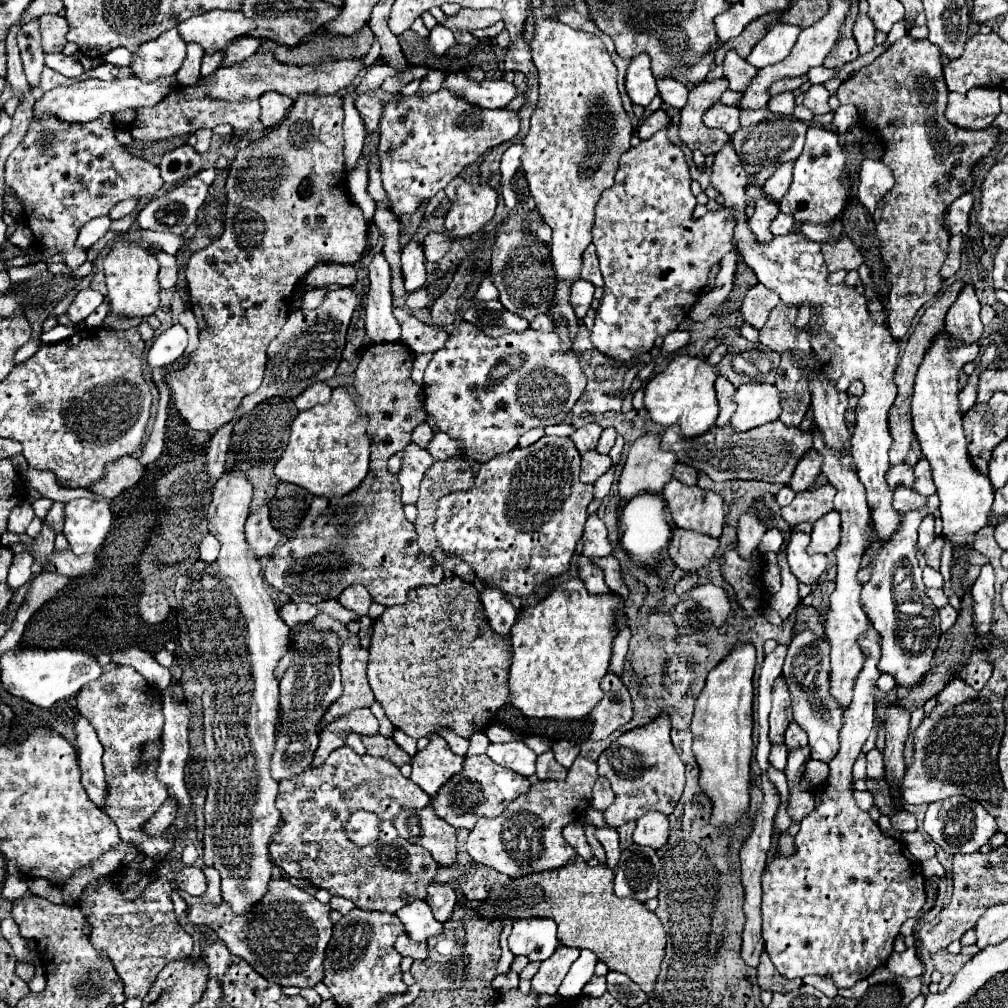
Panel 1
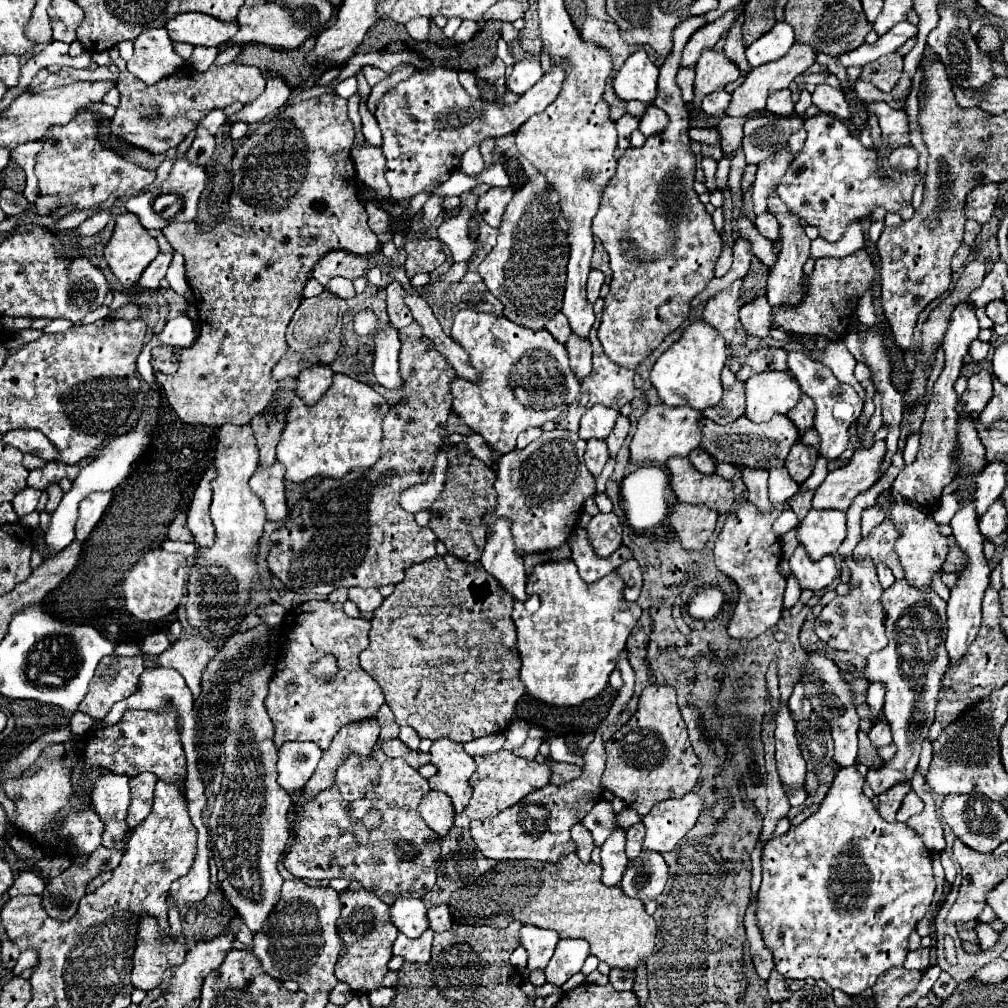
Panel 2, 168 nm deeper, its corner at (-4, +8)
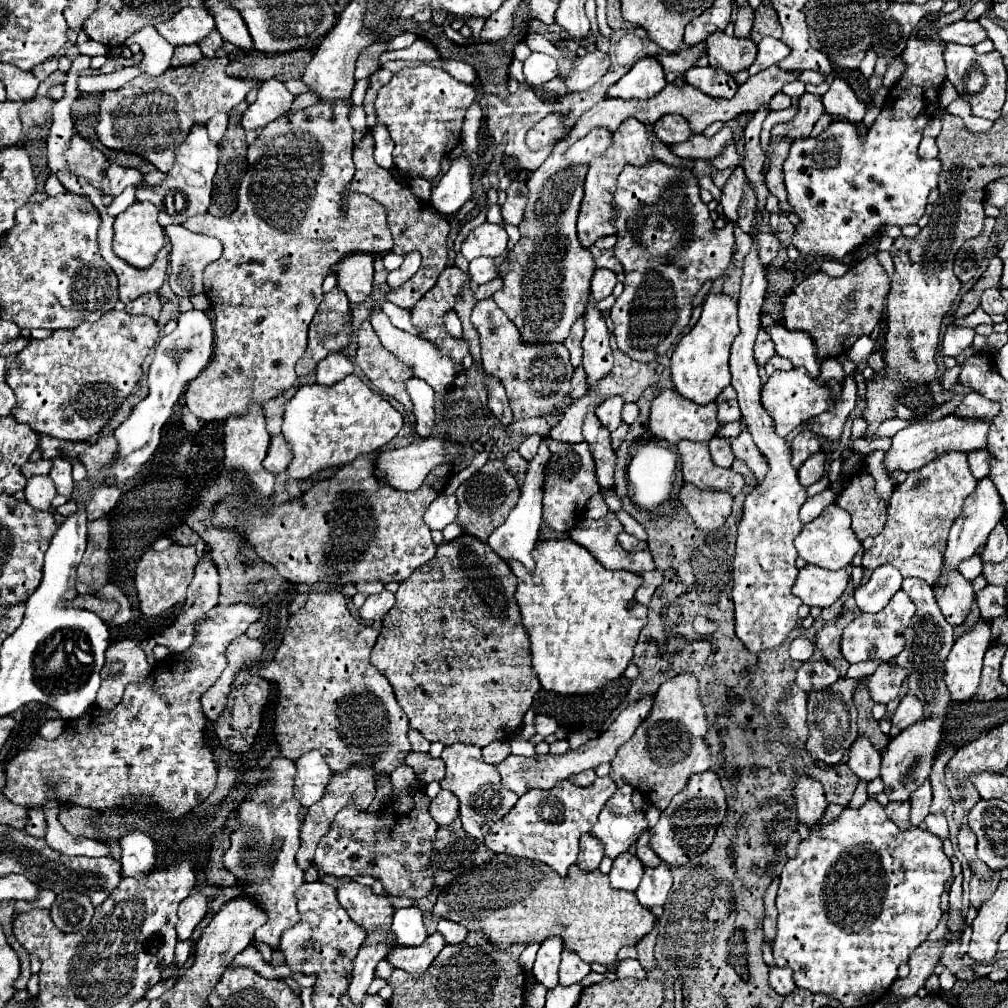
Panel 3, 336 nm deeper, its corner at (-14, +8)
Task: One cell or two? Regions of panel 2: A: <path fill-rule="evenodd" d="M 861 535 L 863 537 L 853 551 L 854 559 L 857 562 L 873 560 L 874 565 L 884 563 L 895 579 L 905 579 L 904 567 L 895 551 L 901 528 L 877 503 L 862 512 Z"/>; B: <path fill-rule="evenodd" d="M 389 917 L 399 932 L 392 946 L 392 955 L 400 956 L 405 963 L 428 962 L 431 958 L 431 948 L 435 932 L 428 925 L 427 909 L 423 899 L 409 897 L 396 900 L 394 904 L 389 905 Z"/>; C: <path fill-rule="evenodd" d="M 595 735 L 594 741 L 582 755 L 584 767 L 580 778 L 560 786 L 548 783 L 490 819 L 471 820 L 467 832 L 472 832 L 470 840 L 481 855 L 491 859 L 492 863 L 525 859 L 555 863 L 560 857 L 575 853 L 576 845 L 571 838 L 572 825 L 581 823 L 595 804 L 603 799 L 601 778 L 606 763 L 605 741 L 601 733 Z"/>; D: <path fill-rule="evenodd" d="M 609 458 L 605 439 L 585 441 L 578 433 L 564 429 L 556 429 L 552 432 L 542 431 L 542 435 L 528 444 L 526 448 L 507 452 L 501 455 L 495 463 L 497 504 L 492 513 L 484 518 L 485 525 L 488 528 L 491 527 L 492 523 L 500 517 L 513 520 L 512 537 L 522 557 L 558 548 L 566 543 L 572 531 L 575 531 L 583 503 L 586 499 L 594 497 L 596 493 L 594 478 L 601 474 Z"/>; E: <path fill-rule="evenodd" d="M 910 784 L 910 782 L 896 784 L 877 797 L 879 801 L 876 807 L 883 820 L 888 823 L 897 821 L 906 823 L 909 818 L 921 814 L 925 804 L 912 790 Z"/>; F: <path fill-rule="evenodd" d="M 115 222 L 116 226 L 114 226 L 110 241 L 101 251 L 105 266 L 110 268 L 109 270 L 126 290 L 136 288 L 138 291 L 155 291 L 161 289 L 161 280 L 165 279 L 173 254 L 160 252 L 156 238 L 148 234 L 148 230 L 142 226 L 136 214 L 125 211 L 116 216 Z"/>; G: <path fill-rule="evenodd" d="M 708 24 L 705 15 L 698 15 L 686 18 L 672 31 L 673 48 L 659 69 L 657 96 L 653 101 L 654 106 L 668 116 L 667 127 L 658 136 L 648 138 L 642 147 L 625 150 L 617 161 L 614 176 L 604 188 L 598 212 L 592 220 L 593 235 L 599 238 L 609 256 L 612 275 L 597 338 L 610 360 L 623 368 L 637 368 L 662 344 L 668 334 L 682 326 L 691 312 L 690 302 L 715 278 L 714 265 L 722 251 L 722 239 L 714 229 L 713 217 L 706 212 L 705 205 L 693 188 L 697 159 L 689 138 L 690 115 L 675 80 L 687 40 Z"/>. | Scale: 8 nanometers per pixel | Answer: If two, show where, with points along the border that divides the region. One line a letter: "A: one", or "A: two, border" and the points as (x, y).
A: two, border (886, 514), (883, 520), (863, 537)
B: two, border (429, 927), (415, 938), (408, 937), (401, 932), (399, 933)
C: one
D: two, border (586, 441), (583, 460), (587, 470), (594, 477)
E: two, border (912, 790), (903, 798), (899, 805), (895, 815), (897, 820)
F: two, border (161, 253), (141, 272), (134, 285), (135, 287)
G: one

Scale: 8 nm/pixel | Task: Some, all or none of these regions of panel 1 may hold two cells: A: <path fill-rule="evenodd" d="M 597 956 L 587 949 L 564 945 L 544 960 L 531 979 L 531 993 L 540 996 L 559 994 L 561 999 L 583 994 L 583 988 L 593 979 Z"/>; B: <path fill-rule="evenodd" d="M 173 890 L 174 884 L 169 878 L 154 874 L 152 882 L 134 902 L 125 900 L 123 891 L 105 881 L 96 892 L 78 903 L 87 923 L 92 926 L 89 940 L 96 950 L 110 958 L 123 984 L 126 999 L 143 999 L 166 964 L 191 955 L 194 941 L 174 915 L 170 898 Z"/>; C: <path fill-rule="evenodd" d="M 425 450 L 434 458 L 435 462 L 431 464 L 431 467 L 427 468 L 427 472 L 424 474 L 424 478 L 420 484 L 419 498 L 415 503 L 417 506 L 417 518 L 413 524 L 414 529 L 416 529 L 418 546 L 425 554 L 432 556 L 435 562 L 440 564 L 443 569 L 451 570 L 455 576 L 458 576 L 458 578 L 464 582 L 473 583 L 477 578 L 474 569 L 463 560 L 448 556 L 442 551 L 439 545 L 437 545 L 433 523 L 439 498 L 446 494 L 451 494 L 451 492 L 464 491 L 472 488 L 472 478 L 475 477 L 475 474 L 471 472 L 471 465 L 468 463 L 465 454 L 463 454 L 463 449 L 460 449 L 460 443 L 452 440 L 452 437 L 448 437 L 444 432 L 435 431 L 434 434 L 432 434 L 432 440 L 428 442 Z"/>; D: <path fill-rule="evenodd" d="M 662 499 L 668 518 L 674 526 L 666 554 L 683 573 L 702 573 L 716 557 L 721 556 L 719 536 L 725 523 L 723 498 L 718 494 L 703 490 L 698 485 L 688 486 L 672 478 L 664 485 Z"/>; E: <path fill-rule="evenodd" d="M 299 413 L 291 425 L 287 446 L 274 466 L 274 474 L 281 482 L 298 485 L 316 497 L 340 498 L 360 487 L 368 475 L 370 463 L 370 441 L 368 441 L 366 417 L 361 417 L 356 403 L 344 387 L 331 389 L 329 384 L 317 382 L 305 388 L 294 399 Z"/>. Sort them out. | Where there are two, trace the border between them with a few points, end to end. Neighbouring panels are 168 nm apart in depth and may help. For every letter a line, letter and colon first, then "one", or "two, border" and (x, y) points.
A: two, border (581, 949), (578, 957), (563, 977), (558, 987), (558, 992)
B: one
C: two, border (464, 457), (454, 455), (451, 458), (435, 460)
D: two, border (674, 527), (691, 529), (718, 539)
E: two, border (332, 390), (330, 398), (325, 403), (316, 404), (299, 411)

